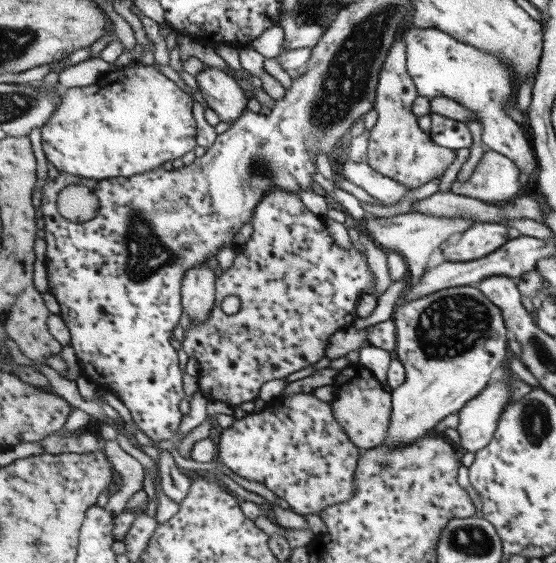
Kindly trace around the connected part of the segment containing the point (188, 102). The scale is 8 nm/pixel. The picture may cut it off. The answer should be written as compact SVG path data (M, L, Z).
M142 64L130 66L126 72L112 70L102 74L98 80L112 80L112 76L112 86L100 86L96 82L92 86L68 89L59 108L56 108L55 114L44 126L44 150L50 162L58 166L58 170L76 175L82 180L128 178L160 168L164 162L182 158L186 152L196 148L196 122L192 116L194 98L186 94L176 82L164 76L156 66Z

